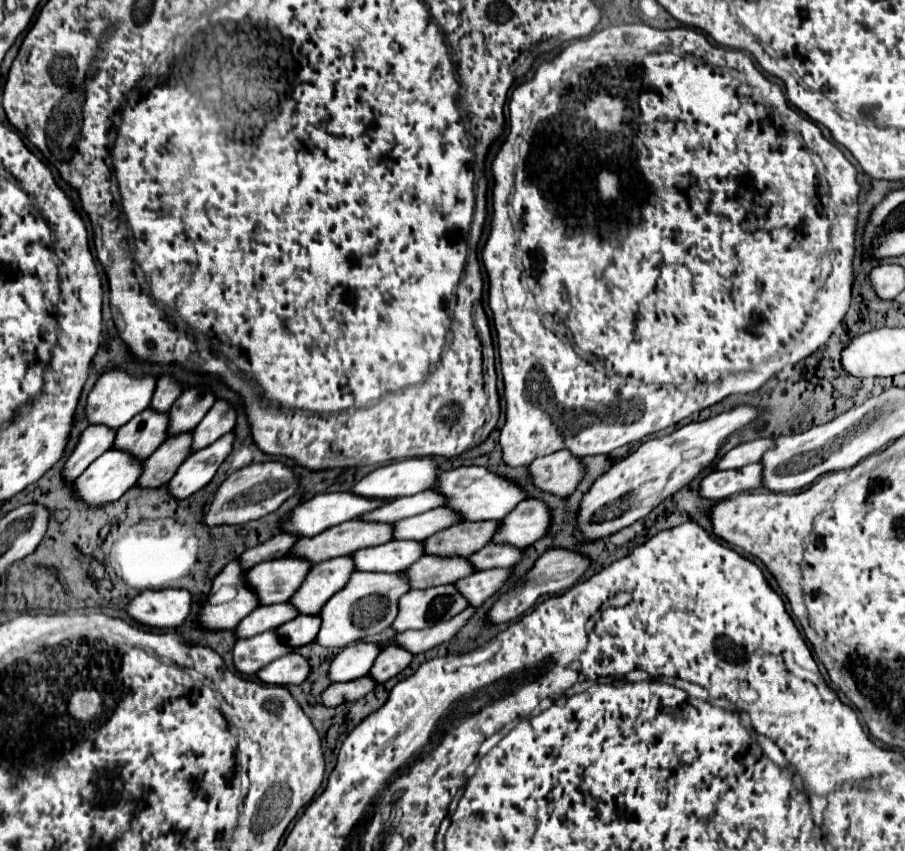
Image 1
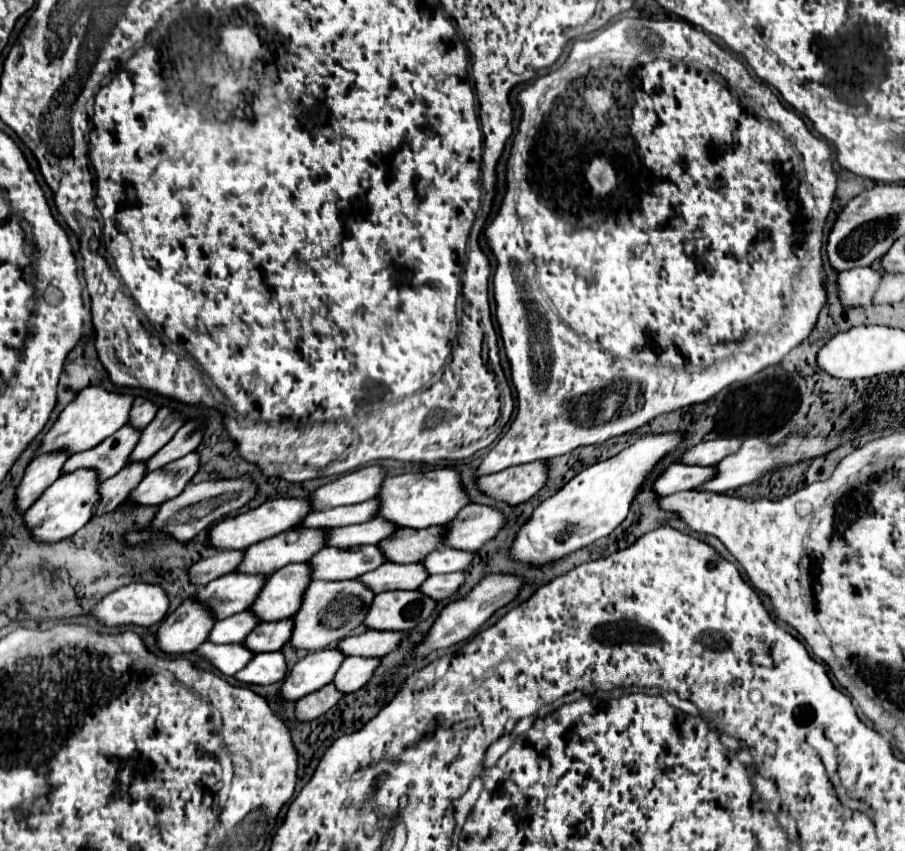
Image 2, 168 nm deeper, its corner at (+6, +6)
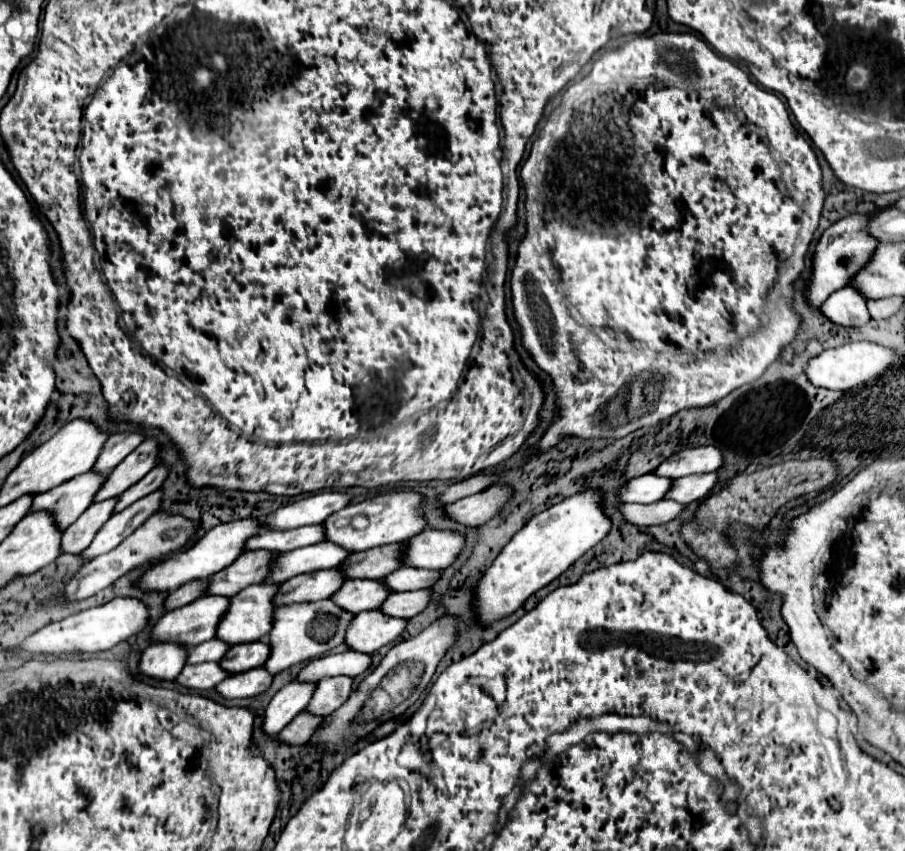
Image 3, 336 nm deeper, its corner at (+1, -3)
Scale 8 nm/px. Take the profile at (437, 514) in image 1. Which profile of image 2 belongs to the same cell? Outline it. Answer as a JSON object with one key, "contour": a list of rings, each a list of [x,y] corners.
{"contour":[[[374,518],[364,524],[332,528],[328,534],[328,546],[350,548],[350,546],[364,546],[364,544],[378,544],[382,538],[390,538],[396,530],[394,522],[384,522],[384,518]]]}

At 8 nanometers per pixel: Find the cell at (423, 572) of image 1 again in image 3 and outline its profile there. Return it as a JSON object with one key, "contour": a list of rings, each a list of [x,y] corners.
{"contour":[[[349,579],[343,583],[339,591],[335,591],[335,597],[329,597],[329,599],[333,599],[337,607],[343,607],[345,611],[351,611],[357,615],[361,611],[379,609],[389,593],[391,591],[379,581]]]}

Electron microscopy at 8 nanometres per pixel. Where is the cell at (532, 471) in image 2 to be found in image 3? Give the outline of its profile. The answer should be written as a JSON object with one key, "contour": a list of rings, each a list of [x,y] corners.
{"contour":[[[495,485],[495,487],[485,489],[481,493],[475,493],[471,497],[459,499],[451,505],[445,505],[443,513],[447,515],[447,519],[453,519],[461,525],[477,527],[481,523],[487,523],[487,519],[495,517],[509,497],[511,497],[509,487]]]}

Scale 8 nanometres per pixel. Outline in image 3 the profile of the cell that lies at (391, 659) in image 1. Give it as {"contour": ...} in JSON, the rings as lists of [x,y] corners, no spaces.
{"contour":[[[351,677],[323,679],[317,683],[315,695],[311,697],[311,703],[305,707],[305,711],[317,717],[327,717],[347,701],[349,693],[351,693]]]}

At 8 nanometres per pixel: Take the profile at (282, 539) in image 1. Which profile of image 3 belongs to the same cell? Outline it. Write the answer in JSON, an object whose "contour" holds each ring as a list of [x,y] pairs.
{"contour":[[[201,579],[201,581],[191,581],[191,583],[181,585],[179,589],[171,591],[171,593],[167,595],[165,603],[163,603],[165,611],[177,609],[177,607],[181,607],[181,605],[187,605],[187,603],[191,603],[191,601],[199,599],[199,597],[201,597],[199,589],[205,589],[205,581],[203,581],[203,579]]]}

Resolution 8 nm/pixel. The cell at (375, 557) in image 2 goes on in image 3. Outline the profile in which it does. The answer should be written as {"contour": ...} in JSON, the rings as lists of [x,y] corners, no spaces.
{"contour":[[[339,569],[297,575],[295,579],[289,579],[279,587],[273,603],[277,607],[283,607],[287,603],[313,603],[319,599],[327,599],[343,585],[343,581],[345,577]]]}

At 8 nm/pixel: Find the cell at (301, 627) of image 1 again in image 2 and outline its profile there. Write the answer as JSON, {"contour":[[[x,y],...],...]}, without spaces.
{"contour":[[[278,620],[278,622],[262,622],[260,626],[256,626],[248,638],[244,640],[244,644],[254,652],[276,652],[280,650],[284,644],[290,642],[290,634],[292,634],[292,620]]]}

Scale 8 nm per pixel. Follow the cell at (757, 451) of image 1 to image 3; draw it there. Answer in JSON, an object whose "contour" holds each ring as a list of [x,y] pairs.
{"contour":[[[695,447],[695,449],[683,449],[669,459],[665,459],[657,469],[655,475],[667,477],[667,479],[679,479],[685,475],[695,473],[713,473],[721,467],[723,455],[717,447]]]}

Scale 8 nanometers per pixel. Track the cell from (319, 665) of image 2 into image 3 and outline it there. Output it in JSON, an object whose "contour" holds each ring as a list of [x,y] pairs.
{"contour":[[[291,681],[281,691],[277,691],[275,697],[265,707],[261,731],[267,737],[275,737],[297,713],[301,713],[305,709],[305,705],[309,703],[315,687],[317,687],[315,683]]]}

